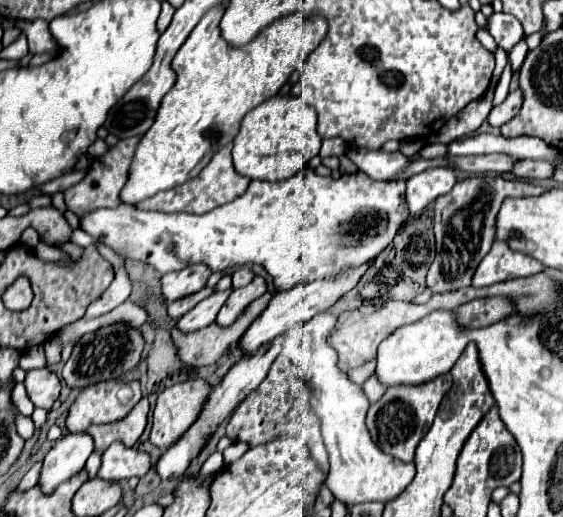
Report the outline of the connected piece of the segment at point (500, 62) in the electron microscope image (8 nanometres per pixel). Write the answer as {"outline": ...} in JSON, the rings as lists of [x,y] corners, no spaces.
{"outline":[[[497,48],[495,52],[495,68],[494,68],[494,76],[492,76],[492,88],[498,84],[498,80],[500,80],[500,76],[502,76],[502,70],[506,68],[506,64],[508,64],[508,54],[502,48]]]}

